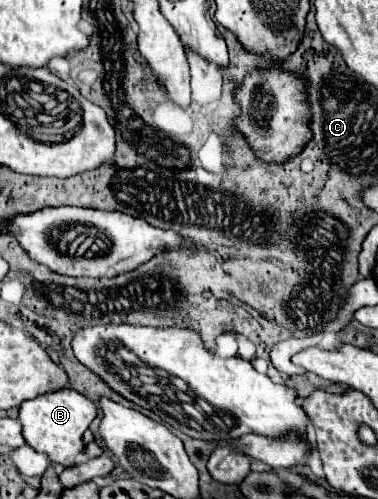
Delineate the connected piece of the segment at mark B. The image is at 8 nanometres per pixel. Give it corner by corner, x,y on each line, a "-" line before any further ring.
71,388
61,392
47,392
35,400
27,400
21,404
19,410
19,422
23,424
25,442
33,450
47,454
51,462
61,464
65,468
77,464
77,456
85,450
83,432
89,428
95,416
97,416
97,406
87,396

